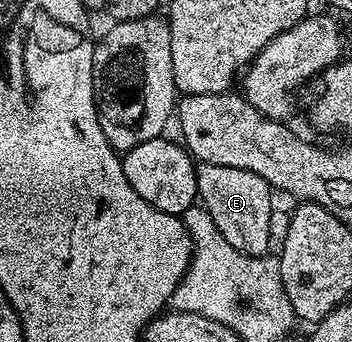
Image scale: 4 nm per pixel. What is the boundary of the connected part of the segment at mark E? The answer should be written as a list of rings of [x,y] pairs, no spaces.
[[[198,163],[197,176],[198,201],[212,217],[217,230],[221,232],[233,248],[250,258],[266,255],[271,246],[271,194],[273,187],[257,172],[245,168],[225,168],[225,164]]]

